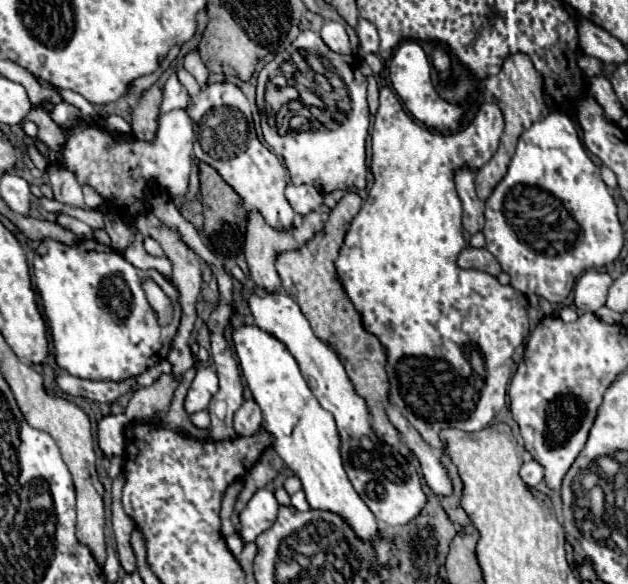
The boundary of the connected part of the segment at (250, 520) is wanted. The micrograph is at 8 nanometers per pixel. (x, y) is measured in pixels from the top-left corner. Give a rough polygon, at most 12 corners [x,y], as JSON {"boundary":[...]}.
{"boundary":[[257,490],[239,516],[241,538],[255,542],[273,526],[279,504]]}

